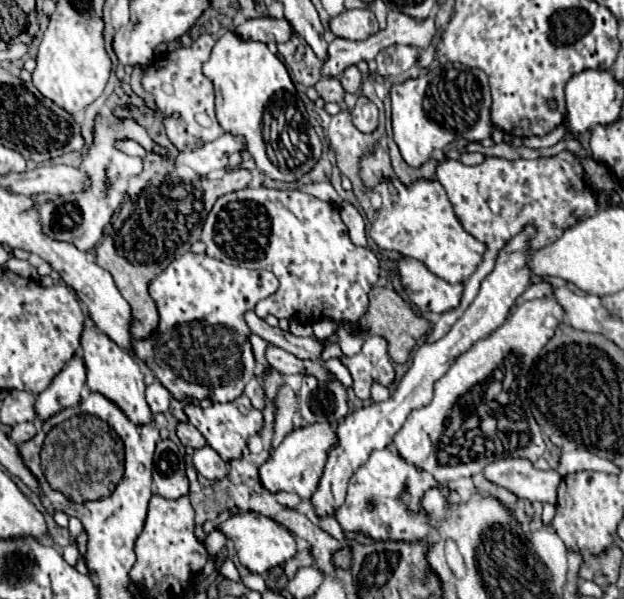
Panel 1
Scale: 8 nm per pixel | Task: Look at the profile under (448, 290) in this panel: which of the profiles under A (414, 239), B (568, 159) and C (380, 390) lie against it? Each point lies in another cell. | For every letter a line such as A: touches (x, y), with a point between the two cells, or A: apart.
A: touches (432, 272)
B: touches (459, 303)
C: apart

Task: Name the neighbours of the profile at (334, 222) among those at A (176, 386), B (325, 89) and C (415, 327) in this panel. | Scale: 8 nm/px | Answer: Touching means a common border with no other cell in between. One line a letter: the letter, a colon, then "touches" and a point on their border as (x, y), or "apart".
A: touches (251, 269)
B: apart
C: touches (367, 306)

